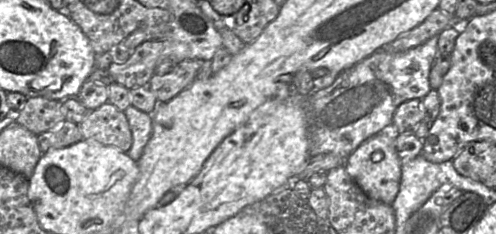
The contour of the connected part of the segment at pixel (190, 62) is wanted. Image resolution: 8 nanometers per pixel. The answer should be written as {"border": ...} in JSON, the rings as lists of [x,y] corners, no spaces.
{"border":[[[188,59],[177,63],[175,68],[164,75],[155,73],[148,82],[148,87],[156,96],[158,103],[167,102],[197,79],[202,62],[206,60]]]}

